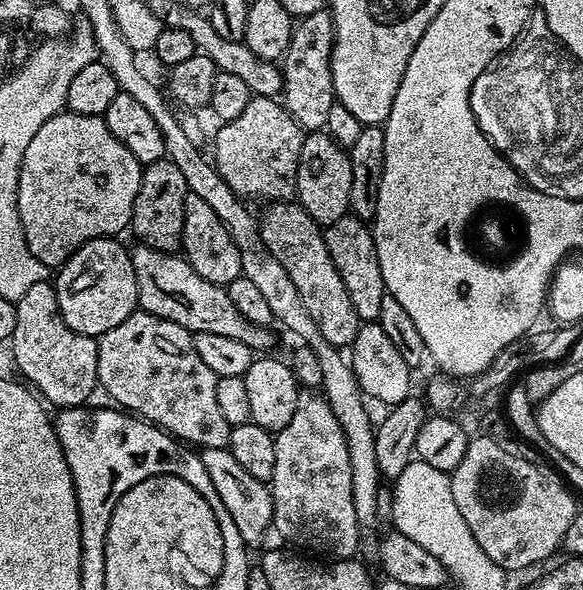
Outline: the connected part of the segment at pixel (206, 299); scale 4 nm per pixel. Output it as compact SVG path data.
M141 243L135 246L130 249L130 258L132 271L136 271L138 309L141 312L168 319L172 323L180 323L180 327L192 334L225 335L228 339L240 339L240 343L255 351L273 350L270 349L274 345L271 330L265 325L248 323L248 319L244 319L244 315L236 311L232 299L228 299L225 288L216 283L208 283L208 279L196 275L185 256L177 252L165 253Z

